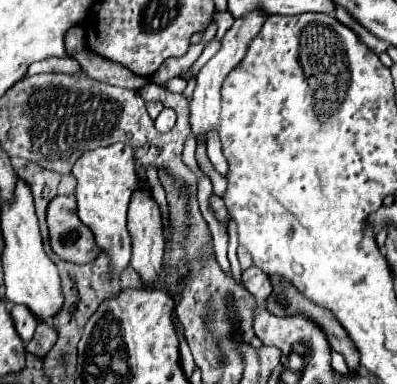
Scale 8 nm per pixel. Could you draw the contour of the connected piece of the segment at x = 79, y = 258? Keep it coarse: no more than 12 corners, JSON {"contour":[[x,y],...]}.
{"contour":[[76,197],[48,205],[52,251],[84,265],[100,253]]}

